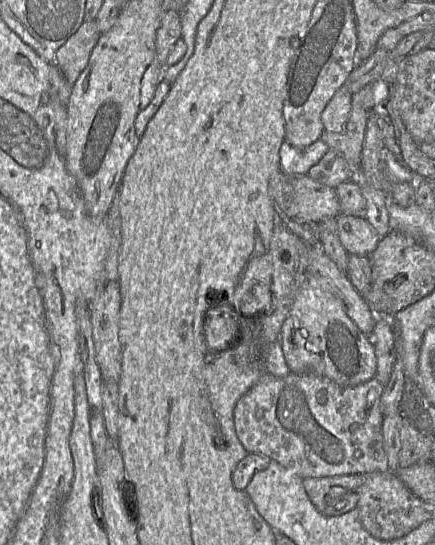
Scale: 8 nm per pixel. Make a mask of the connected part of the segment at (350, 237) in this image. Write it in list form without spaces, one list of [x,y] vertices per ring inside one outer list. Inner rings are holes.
[[[340,214],[336,219],[340,242],[348,254],[369,256],[381,240],[366,218]]]

